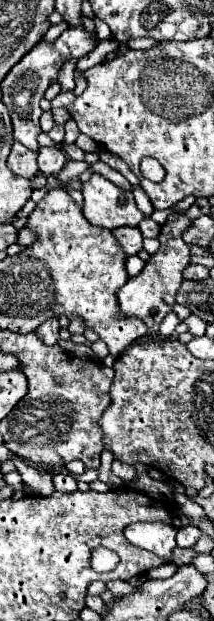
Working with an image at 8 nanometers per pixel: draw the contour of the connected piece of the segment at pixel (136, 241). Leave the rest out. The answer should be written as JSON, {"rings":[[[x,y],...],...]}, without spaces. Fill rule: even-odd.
{"rings":[[[121,226],[113,230],[113,236],[117,238],[119,246],[123,248],[125,254],[137,254],[143,248],[143,236],[139,234],[139,228],[131,228],[131,226]]]}

